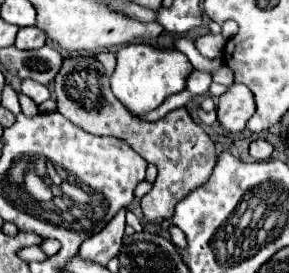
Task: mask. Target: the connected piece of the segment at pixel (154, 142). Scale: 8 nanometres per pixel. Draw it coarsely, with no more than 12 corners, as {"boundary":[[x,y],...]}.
{"boundary":[[112,52],[66,58],[58,112],[158,168],[148,220],[210,178],[214,142],[186,108],[142,122],[110,90]]}

